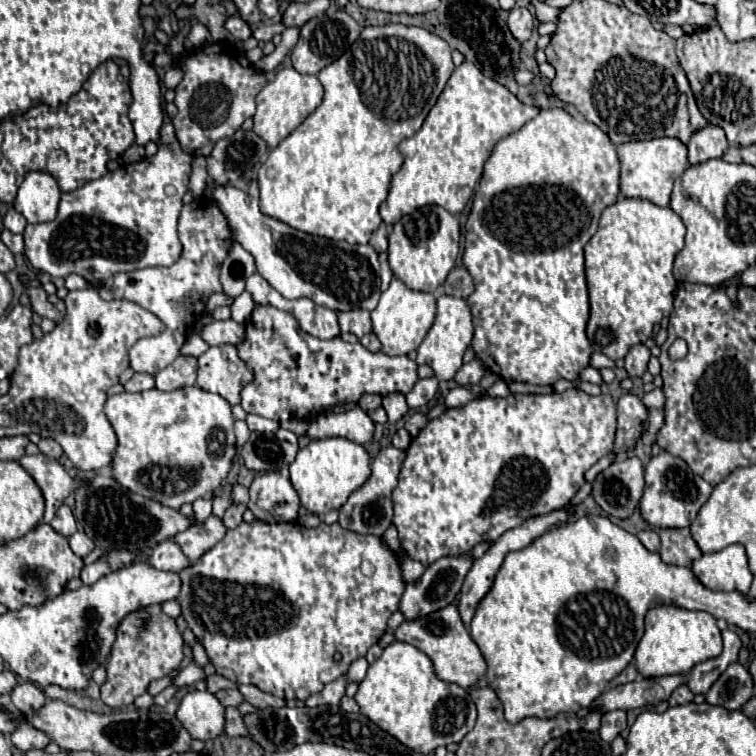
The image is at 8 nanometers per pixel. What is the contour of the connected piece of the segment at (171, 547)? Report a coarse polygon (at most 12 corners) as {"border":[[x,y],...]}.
{"border":[[175,540],[157,544],[149,564],[159,570],[191,566]]}

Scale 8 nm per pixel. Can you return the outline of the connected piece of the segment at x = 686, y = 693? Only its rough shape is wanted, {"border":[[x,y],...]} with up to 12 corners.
{"border":[[681,684],[669,698],[669,706],[689,704],[691,690]]}

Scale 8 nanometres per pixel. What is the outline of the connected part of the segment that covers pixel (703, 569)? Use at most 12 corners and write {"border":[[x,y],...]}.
{"border":[[741,544],[691,566],[713,592],[747,594],[753,574]]}

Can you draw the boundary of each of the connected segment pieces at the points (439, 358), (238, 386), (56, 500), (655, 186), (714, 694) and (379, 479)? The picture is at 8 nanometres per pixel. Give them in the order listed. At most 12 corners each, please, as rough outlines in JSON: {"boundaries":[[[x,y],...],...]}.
{"boundaries":[[[437,298],[437,318],[417,348],[437,380],[451,380],[473,340],[463,298]],[[213,346],[199,356],[197,386],[231,406],[253,372],[235,346]],[[25,454],[19,462],[45,498],[50,523],[77,480],[59,460]],[[677,138],[617,146],[621,194],[669,206],[689,168]],[[735,662],[707,692],[711,706],[739,710],[753,694],[745,666]],[[383,448],[369,480],[339,510],[339,526],[383,536],[405,450]]]}

